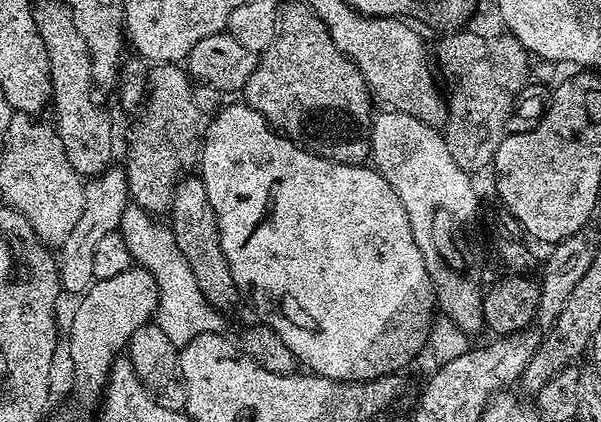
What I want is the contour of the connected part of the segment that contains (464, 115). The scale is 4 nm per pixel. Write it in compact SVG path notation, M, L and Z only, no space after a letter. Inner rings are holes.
M460 30L457 34L446 35L445 38L437 44L436 50L434 46L434 62L438 67L439 77L443 79L443 81L444 78L448 81L448 90L446 86L446 117L442 123L443 138L445 143L449 146L450 154L454 156L454 161L458 164L458 167L469 172L476 172L476 170L484 169L488 170L489 167L493 165L495 154L498 152L498 148L506 135L506 120L514 108L514 100L518 96L518 92L522 92L522 88L529 85L530 82L530 78L528 78L528 61L530 61L530 55L527 48L525 48L513 34L507 32L499 33L500 34L494 35L493 38L479 38L472 30Z

